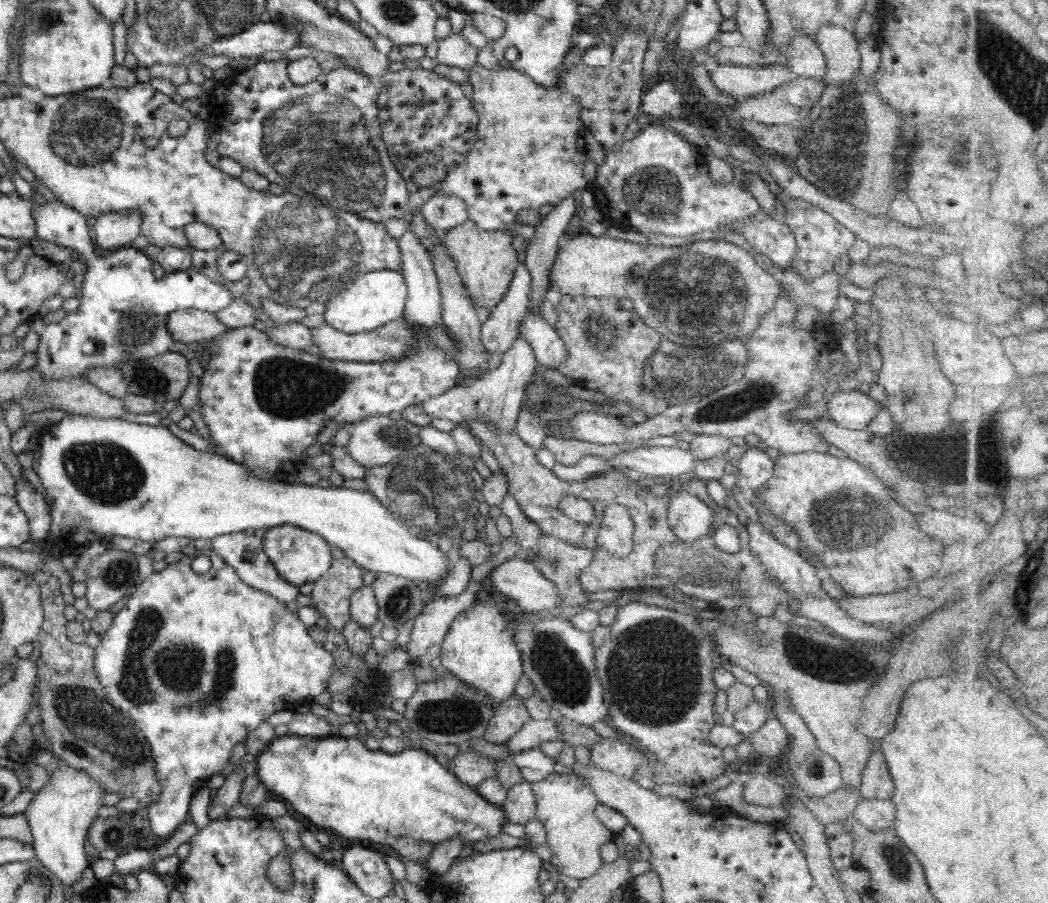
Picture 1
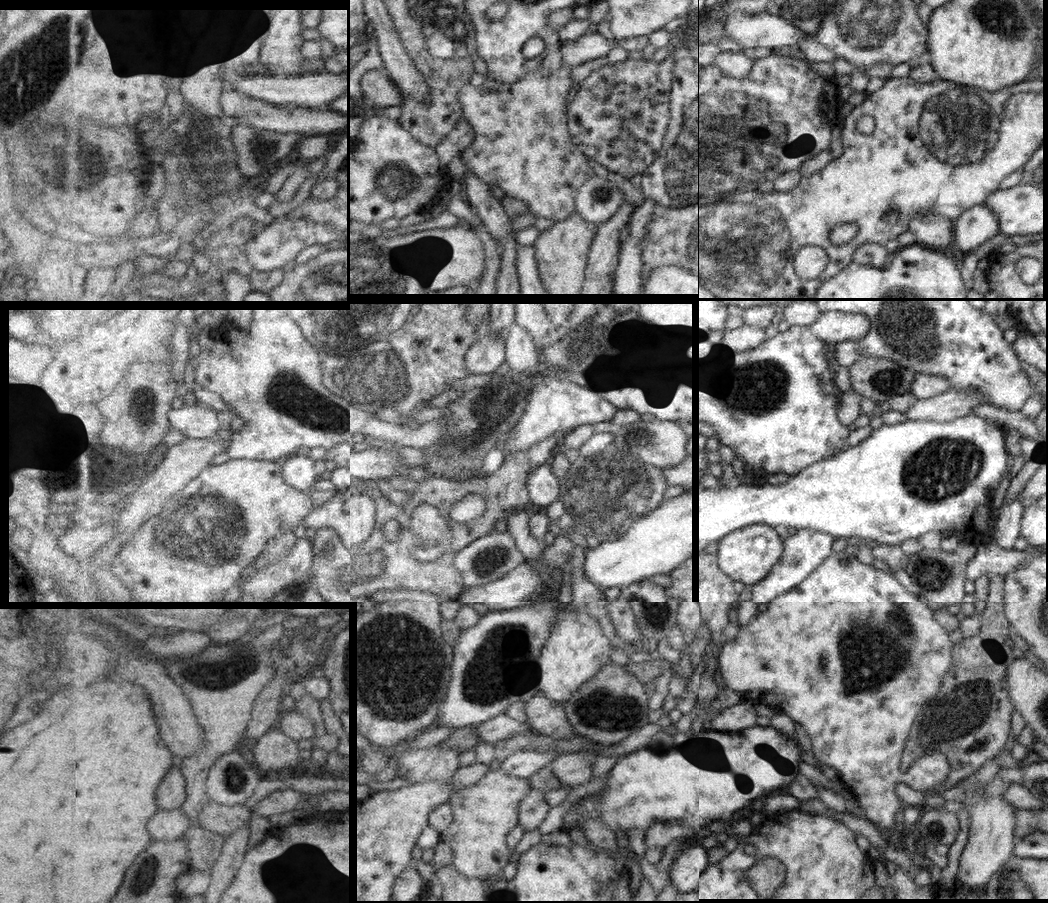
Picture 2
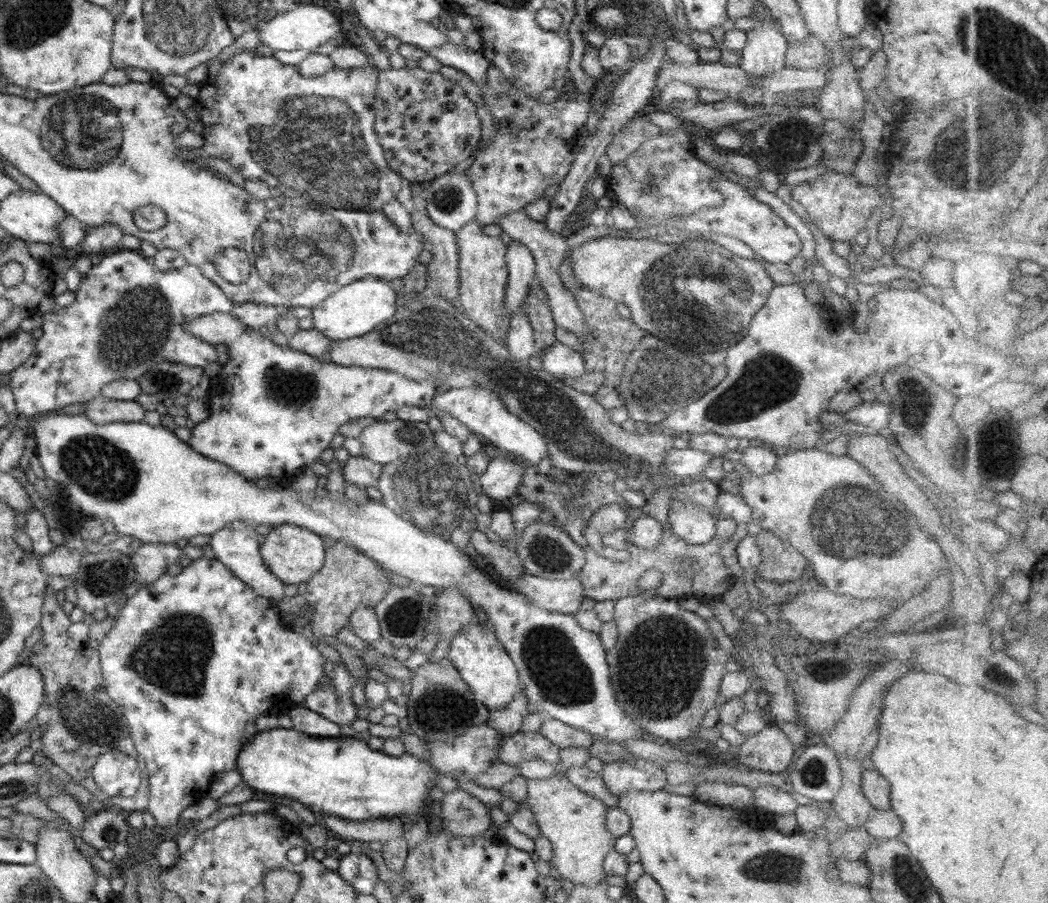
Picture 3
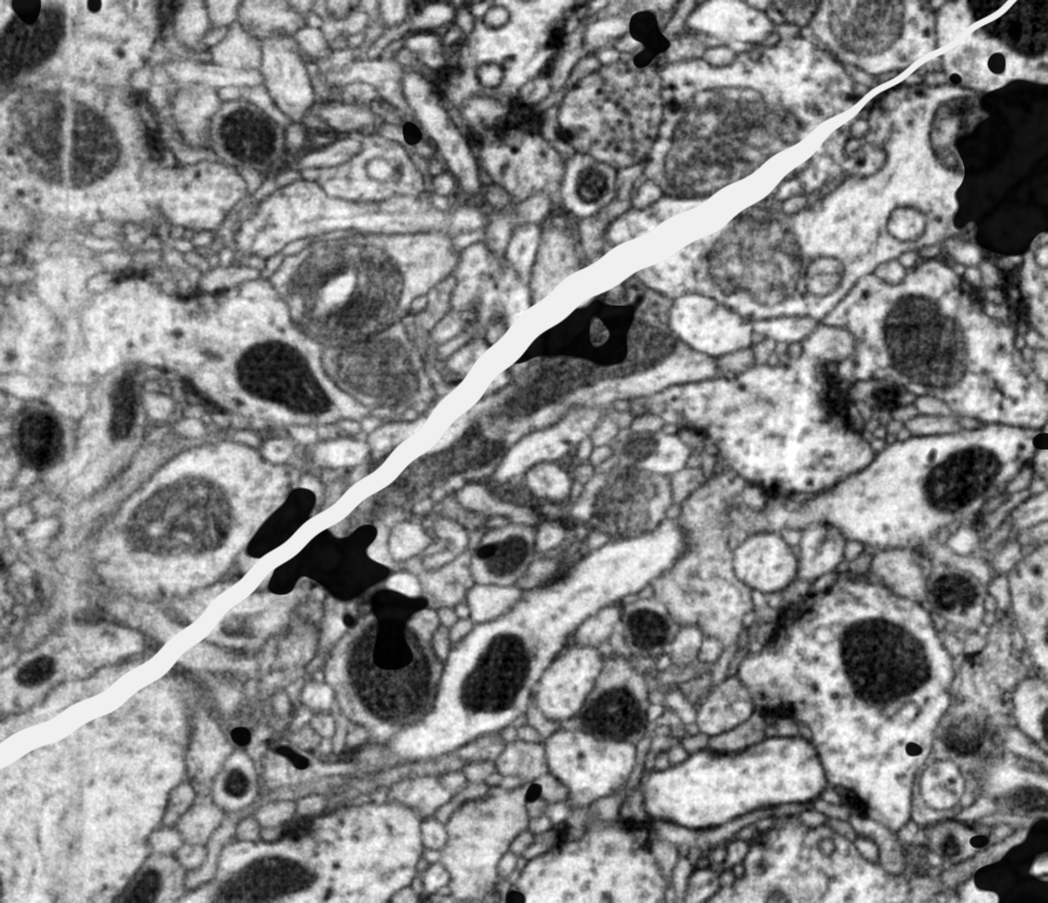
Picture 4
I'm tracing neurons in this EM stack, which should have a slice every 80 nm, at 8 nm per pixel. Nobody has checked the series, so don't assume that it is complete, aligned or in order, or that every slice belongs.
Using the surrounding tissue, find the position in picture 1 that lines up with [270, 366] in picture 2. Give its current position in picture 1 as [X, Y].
[785, 357]

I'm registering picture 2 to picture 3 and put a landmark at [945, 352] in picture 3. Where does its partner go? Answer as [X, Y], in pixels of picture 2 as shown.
[110, 361]

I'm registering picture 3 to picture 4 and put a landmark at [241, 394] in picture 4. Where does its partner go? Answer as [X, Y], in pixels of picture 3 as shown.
[799, 403]

